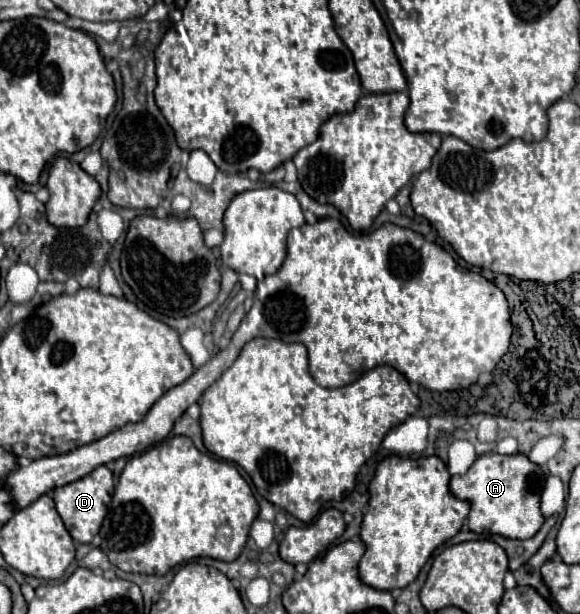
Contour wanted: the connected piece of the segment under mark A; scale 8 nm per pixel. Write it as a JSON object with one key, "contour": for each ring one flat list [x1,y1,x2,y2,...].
{"contour":[[486,453,480,455,464,475,454,475,450,481,450,489,456,497,470,501,472,511,468,515,468,525,472,531,488,531,514,539,530,539,544,523,544,515,540,511,540,495,546,477,546,471,540,465,532,463,524,453]]}

